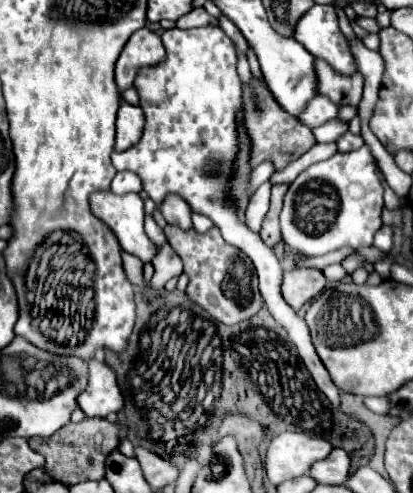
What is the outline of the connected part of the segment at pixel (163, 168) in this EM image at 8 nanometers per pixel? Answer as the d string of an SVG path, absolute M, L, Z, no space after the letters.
M203 26L203 28L189 28L189 30L173 28L173 30L165 30L161 34L161 38L163 38L163 46L167 50L165 60L159 62L159 66L141 68L135 76L135 90L139 94L139 106L145 112L143 138L133 148L127 148L123 152L113 152L111 154L113 166L117 170L131 170L131 172L139 174L139 178L143 180L143 190L151 196L151 200L155 204L161 204L163 196L167 196L167 194L181 196L191 206L193 212L205 214L215 222L215 226L221 230L223 240L227 240L235 248L243 250L251 258L251 262L255 264L257 276L259 276L259 290L261 290L261 296L265 300L267 310L287 330L289 340L297 346L299 358L303 360L303 364L311 372L319 390L331 400L333 406L339 406L339 390L335 388L327 368L323 366L321 358L315 352L315 346L311 342L311 334L309 334L309 328L307 328L303 316L297 314L281 296L281 282L283 282L281 262L277 260L275 252L271 248L267 248L267 244L263 244L261 236L251 232L237 218L237 206L229 196L233 166L235 166L235 158L239 152L239 148L237 148L239 146L239 142L237 142L237 138L239 138L237 114L243 112L243 88L241 88L241 80L237 76L235 46L219 26Z

